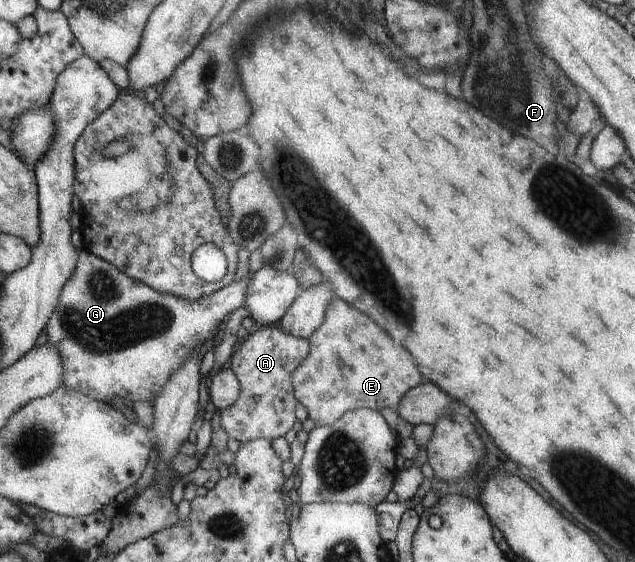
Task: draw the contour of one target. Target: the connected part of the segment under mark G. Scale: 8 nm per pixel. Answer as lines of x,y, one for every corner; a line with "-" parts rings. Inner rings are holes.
83,248
45,328
62,359
61,385
98,401
127,397
151,402
189,352
209,340
225,316
244,306
254,274
190,301
154,289

